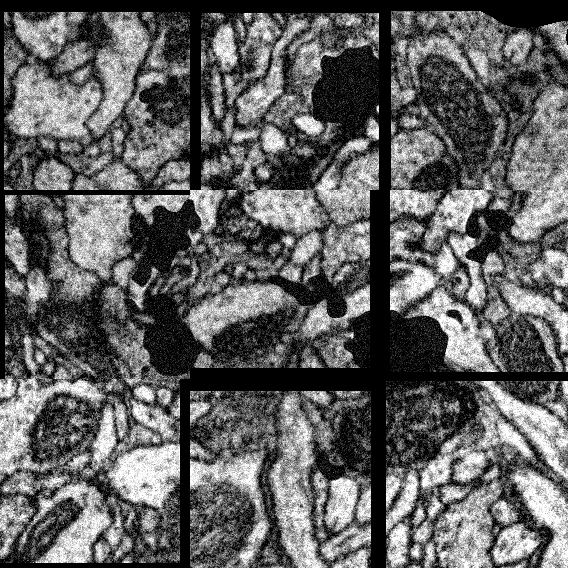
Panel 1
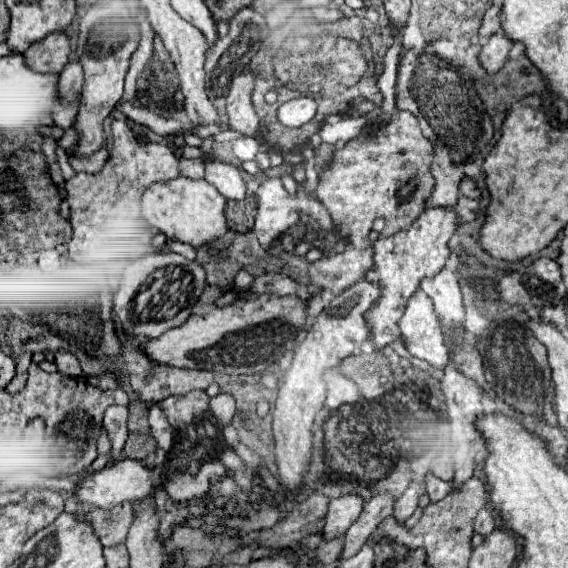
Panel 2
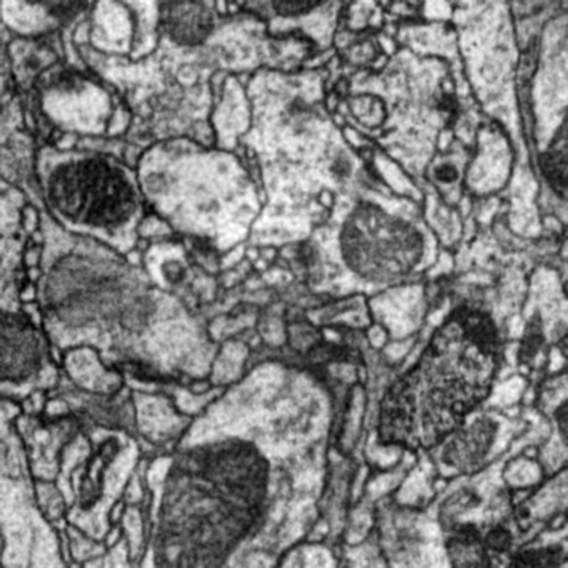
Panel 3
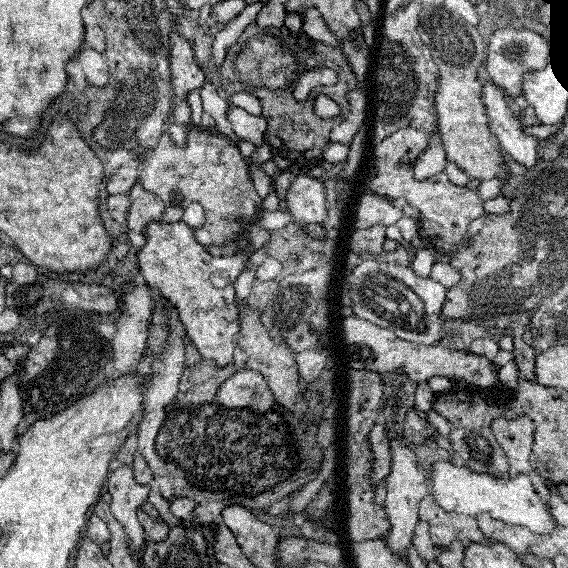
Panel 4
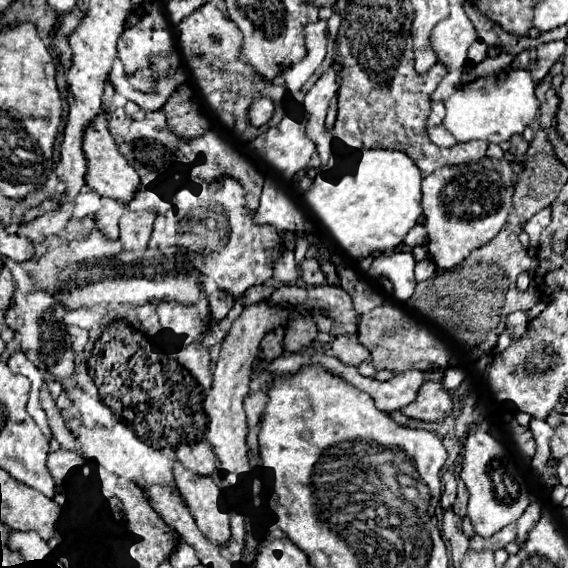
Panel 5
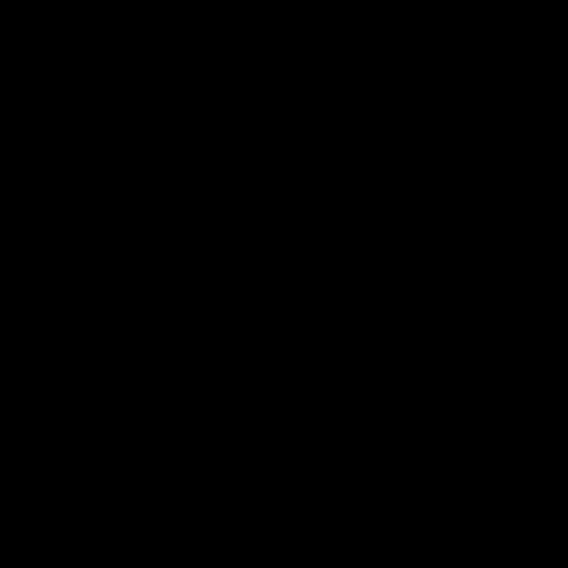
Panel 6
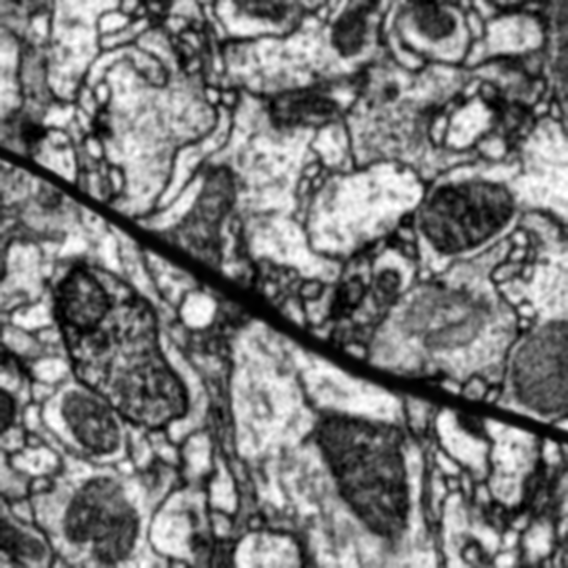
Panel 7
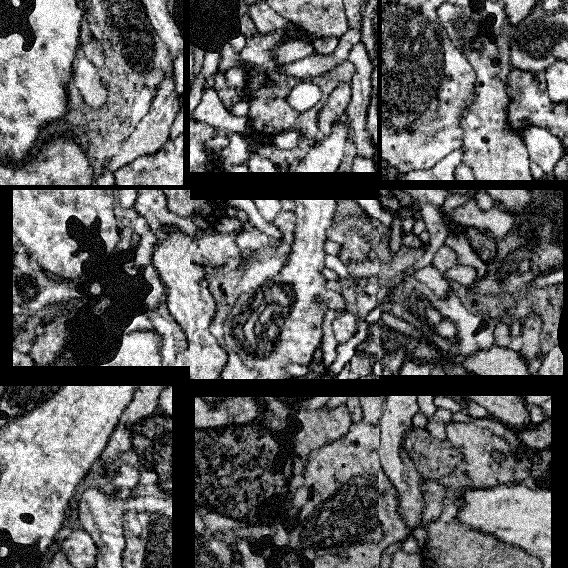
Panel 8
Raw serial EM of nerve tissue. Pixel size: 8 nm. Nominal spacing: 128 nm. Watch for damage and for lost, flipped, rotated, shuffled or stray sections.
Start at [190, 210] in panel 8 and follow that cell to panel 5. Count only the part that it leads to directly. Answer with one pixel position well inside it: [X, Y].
[155, 152]

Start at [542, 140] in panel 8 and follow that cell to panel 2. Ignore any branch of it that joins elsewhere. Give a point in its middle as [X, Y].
[71, 78]

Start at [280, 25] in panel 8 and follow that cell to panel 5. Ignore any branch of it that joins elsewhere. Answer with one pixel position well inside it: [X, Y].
[178, 8]

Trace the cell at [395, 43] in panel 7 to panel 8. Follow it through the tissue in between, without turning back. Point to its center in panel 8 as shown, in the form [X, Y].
[499, 158]

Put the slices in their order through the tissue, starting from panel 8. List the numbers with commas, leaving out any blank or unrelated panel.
8, 4, 2, 1, 5, 3, 7

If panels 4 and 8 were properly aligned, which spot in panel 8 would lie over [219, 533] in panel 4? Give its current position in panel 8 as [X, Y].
[216, 551]

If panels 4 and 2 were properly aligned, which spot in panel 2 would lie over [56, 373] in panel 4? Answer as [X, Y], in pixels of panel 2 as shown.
[524, 373]

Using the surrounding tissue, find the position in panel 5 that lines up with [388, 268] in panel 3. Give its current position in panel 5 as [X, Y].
[202, 251]

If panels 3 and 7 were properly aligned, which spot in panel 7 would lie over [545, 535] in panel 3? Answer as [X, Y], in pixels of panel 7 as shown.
[26, 526]

